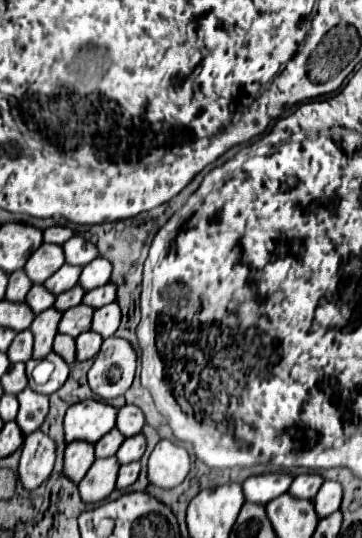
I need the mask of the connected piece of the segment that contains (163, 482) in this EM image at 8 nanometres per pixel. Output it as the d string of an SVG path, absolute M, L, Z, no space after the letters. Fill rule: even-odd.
M162 439L148 457L148 481L156 487L170 489L184 481L190 471L188 451L180 445L174 445L168 439Z

